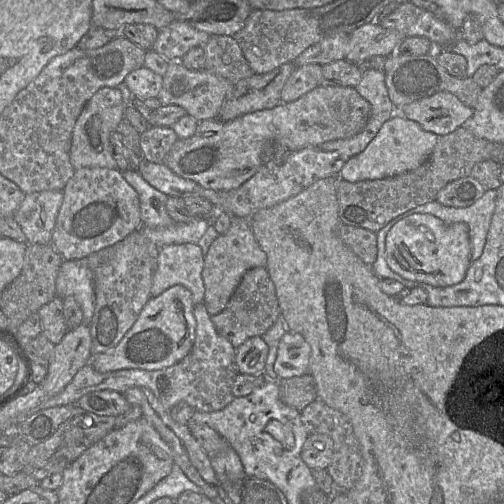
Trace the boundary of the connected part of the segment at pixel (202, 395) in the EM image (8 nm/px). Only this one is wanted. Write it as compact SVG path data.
M204 302L196 304L193 313L196 319L196 338L188 355L178 363L155 371L124 369L106 373L100 373L90 364L86 364L61 392L30 409L28 417L46 408L62 405L72 406L83 395L94 391L113 390L124 393L132 387L149 389L167 408L185 402L196 411L201 412L223 409L234 399L232 386L239 373L236 365L236 349L228 339L217 332Z

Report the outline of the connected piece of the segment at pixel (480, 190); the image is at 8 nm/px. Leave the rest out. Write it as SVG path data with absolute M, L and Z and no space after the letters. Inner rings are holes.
M467 176L447 184L438 192L435 201L448 207L465 208L479 200L486 190L477 179Z

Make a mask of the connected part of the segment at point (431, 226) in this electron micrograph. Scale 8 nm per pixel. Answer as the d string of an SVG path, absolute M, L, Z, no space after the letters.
M431 214L408 215L399 220L386 236L386 262L391 270L407 280L434 287L460 283L472 263L471 251L466 223L446 224Z

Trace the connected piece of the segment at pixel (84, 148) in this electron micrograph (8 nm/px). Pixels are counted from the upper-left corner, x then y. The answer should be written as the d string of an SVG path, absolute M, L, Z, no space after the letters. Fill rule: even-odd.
M103 87L88 100L72 131L70 161L75 170L84 167L118 168L111 155L109 137L124 119L126 106L118 87Z

